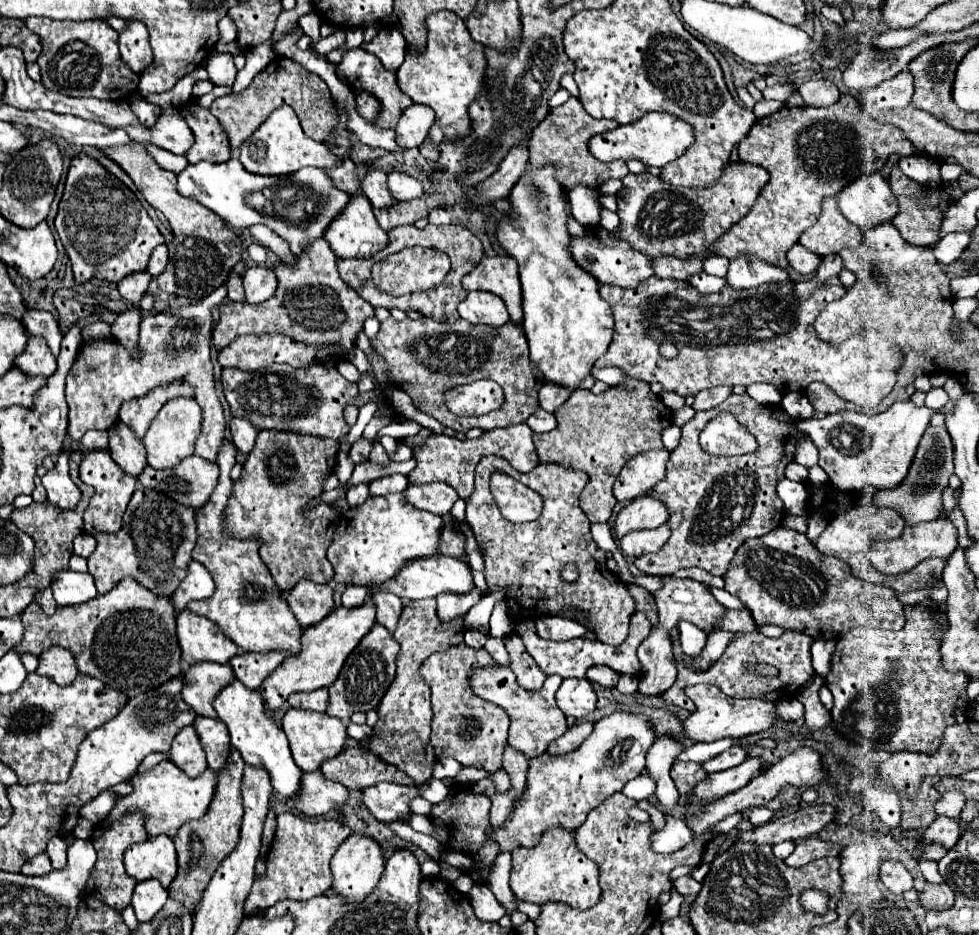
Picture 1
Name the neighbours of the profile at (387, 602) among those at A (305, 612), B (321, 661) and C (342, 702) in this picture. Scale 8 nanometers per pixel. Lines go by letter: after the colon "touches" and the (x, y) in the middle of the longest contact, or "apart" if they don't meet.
A: apart
B: touches (375, 608)
C: touches (385, 627)

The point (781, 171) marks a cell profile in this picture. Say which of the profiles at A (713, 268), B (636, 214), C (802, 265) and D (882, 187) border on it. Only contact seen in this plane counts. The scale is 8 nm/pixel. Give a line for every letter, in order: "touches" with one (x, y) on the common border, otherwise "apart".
A: touches (721, 255)
B: touches (754, 201)
C: touches (787, 252)
D: touches (856, 179)

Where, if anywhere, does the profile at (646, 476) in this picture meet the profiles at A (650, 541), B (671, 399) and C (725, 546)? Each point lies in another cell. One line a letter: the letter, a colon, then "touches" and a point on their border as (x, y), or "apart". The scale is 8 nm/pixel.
A: apart
B: apart
C: touches (662, 477)

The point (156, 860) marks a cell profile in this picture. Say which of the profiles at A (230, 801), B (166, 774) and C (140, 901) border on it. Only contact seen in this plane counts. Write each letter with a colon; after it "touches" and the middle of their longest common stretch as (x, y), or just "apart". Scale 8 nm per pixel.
A: touches (176, 863)
B: touches (163, 834)
C: touches (155, 879)

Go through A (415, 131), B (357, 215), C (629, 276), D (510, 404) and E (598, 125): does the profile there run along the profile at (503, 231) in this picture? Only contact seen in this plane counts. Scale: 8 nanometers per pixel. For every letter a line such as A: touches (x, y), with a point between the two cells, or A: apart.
A: apart
B: apart
C: touches (578, 263)
D: touches (529, 353)
E: touches (555, 173)

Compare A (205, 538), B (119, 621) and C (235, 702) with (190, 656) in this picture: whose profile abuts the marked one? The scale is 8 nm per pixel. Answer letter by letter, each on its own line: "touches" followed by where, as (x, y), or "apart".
A: touches (217, 625)
B: touches (177, 639)
C: apart

